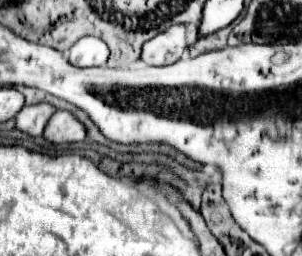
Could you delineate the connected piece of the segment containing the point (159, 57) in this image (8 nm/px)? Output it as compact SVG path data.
M170 27L170 31L164 31L144 43L140 59L148 65L170 65L182 57L188 45L186 27Z

